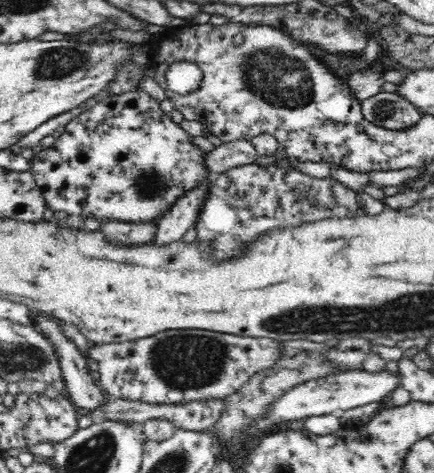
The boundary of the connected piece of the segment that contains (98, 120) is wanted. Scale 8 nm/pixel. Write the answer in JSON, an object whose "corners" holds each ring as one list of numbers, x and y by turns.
{"corners":[[133,90,119,95,110,95,104,99,99,100,97,105,91,106,83,113,76,115,70,123,63,127,62,134,55,140,50,148,42,148,32,159,32,166,30,171,34,175,36,184,39,186,40,192,45,198,48,207,53,211,65,211,70,216,71,221,77,219,84,219,86,217,95,217,97,220,101,219,116,219,117,221,132,221,132,223,139,223,139,221,157,221,167,209,171,209,171,205,189,189,193,189,195,185,199,185,203,179,208,179,214,174,203,168,203,153,201,149,195,147,189,142,191,136,185,132,183,128,177,123,174,123,169,116,161,111,160,104,153,97,149,96,144,90]]}

